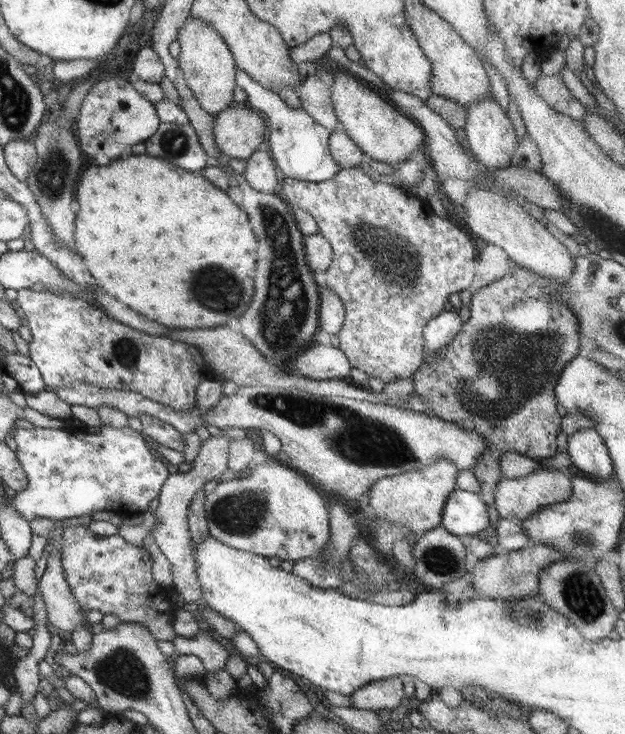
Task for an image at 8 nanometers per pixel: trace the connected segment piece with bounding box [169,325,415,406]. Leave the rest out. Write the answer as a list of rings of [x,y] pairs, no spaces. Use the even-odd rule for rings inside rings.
[[[227,325],[203,329],[174,328],[170,331],[169,337],[172,340],[184,342],[188,346],[195,346],[204,357],[205,364],[216,376],[220,376],[226,381],[232,381],[240,387],[264,385],[272,388],[296,388],[315,395],[341,396],[344,398],[372,401],[373,403],[386,402],[388,404],[388,401],[390,401],[390,404],[394,406],[400,406],[402,401],[406,401],[410,397],[410,394],[414,393],[414,377],[390,382],[385,384],[382,392],[372,393],[366,387],[356,387],[353,383],[348,384],[340,379],[312,380],[304,376],[294,375],[291,372],[280,373],[266,356],[262,356],[262,352],[256,350],[256,346],[246,336],[231,330]]]

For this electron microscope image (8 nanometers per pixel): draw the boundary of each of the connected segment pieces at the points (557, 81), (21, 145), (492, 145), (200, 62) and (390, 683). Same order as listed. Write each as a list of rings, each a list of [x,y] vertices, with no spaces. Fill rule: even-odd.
[[[540,74],[534,84],[538,96],[544,100],[552,110],[574,120],[583,120],[587,116],[587,109],[565,85],[562,76]]]
[[[12,140],[4,146],[5,161],[14,176],[22,182],[27,182],[28,175],[37,163],[35,144],[29,140]]]
[[[490,94],[486,99],[470,104],[470,107],[466,109],[468,119],[466,119],[465,131],[472,155],[490,170],[505,169],[512,166],[510,157],[516,149],[518,138],[512,122],[504,113],[504,109],[496,102],[496,99]]]
[[[188,14],[184,27],[176,36],[180,43],[180,54],[177,60],[182,69],[188,88],[200,102],[200,106],[213,118],[221,113],[233,101],[236,88],[235,74],[237,64],[224,38],[216,33],[200,18]]]
[[[402,677],[372,681],[350,694],[353,708],[374,712],[393,710],[405,697]]]

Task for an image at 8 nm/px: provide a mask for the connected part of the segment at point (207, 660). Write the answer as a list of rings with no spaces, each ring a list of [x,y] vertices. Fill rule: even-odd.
[[[203,629],[198,631],[198,635],[192,640],[175,638],[174,643],[178,654],[192,653],[198,656],[206,664],[207,673],[214,673],[222,667],[226,668],[226,662],[230,658],[228,650]]]

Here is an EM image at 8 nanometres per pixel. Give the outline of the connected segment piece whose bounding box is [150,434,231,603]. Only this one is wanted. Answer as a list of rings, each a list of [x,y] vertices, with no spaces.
[[[226,434],[211,436],[202,442],[197,458],[190,471],[185,474],[169,474],[159,494],[158,509],[152,514],[155,524],[150,528],[157,545],[170,561],[173,589],[180,593],[185,602],[202,603],[203,592],[197,577],[196,558],[193,555],[193,540],[189,530],[188,510],[192,499],[206,482],[221,480],[228,473],[229,448],[231,440]]]

